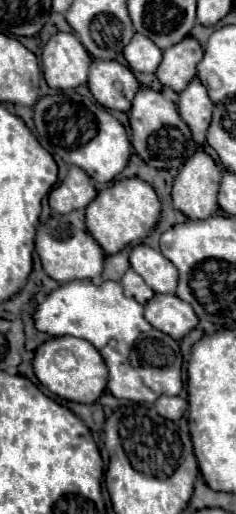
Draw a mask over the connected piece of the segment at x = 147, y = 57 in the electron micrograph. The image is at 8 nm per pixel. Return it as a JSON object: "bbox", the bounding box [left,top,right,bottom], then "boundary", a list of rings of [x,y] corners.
{"bbox":[123,34,161,74],"boundary":[[[135,34],[131,42],[125,46],[123,56],[131,70],[153,74],[161,64],[161,50],[143,34]]]}

